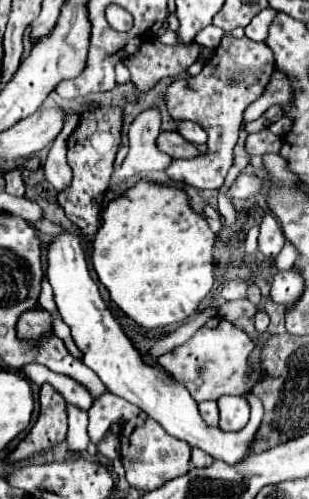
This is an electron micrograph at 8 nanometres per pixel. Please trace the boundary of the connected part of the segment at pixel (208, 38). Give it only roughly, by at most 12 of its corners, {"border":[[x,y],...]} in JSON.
{"border":[[208,25],[196,35],[196,43],[216,49],[224,29]]}

